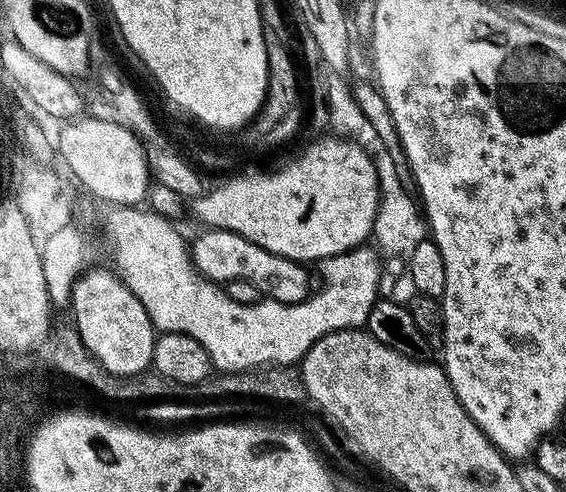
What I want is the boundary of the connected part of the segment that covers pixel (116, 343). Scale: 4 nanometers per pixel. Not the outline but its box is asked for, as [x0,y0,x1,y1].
[72,268,157,376]

